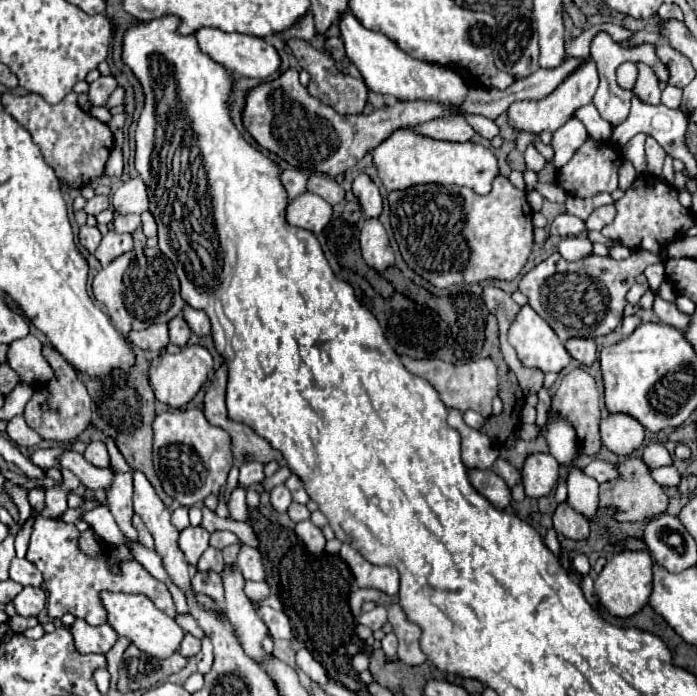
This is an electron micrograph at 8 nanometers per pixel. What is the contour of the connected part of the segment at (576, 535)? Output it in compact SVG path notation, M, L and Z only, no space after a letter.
M567 502L559 504L553 514L553 528L571 540L585 540L589 536L589 522L581 514L575 514Z

